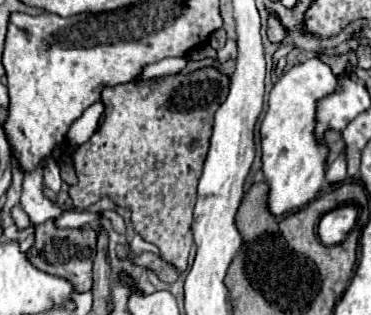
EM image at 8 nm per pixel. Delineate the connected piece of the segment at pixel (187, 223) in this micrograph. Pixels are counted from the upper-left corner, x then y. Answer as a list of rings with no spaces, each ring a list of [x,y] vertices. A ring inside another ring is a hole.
[[[213,66],[151,82],[129,82],[103,88],[105,122],[89,138],[89,150],[85,142],[73,156],[79,180],[75,188],[69,188],[73,204],[77,208],[95,204],[95,176],[99,186],[99,176],[103,172],[107,196],[111,196],[117,206],[127,206],[131,210],[135,232],[157,244],[161,258],[183,272],[193,246],[191,222],[197,194],[195,184],[207,156],[213,114],[227,92],[229,78]],[[95,160],[105,160],[109,166],[95,168]]]

